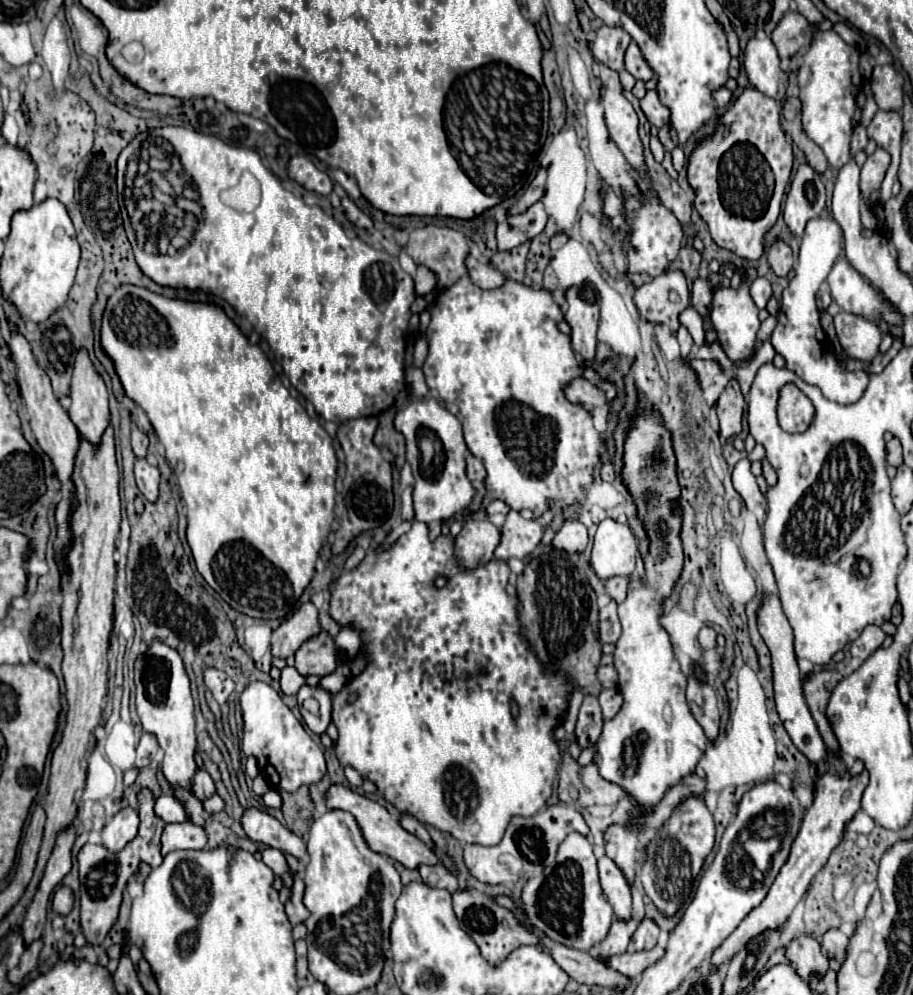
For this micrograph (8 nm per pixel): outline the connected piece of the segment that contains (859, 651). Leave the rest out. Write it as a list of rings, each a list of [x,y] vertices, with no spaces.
[[[867,625],[863,629],[863,633],[851,643],[851,657],[859,657],[859,659],[867,659],[875,649],[881,647],[885,639],[885,633],[881,627],[877,625]]]

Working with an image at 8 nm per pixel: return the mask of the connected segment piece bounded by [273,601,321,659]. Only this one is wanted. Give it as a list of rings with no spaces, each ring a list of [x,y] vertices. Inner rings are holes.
[[[311,601],[303,603],[301,609],[291,619],[281,623],[273,631],[273,657],[281,657],[281,659],[293,657],[307,639],[319,633],[321,633],[321,625],[319,625],[317,607]]]

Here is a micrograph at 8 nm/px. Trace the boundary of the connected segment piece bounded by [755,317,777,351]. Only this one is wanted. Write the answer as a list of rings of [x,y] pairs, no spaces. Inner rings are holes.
[[[769,317],[769,319],[765,319],[763,323],[761,323],[761,329],[759,329],[759,333],[757,333],[757,343],[755,343],[755,351],[763,345],[763,341],[767,339],[767,337],[771,337],[771,333],[773,333],[773,329],[775,329],[775,317]]]

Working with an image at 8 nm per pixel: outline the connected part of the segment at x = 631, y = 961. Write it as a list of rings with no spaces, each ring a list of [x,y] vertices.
[[[653,947],[647,953],[623,953],[623,955],[615,955],[611,957],[611,961],[603,961],[607,965],[611,965],[613,969],[617,969],[619,973],[627,975],[627,977],[639,977],[649,965],[653,965],[655,961],[659,961],[663,957],[665,949],[663,947]]]

